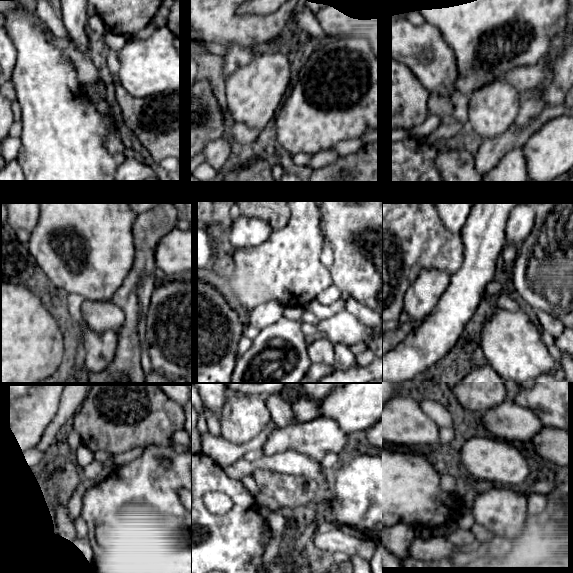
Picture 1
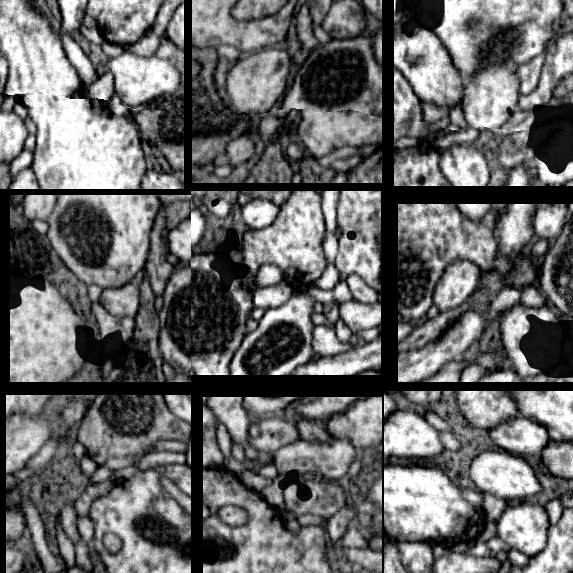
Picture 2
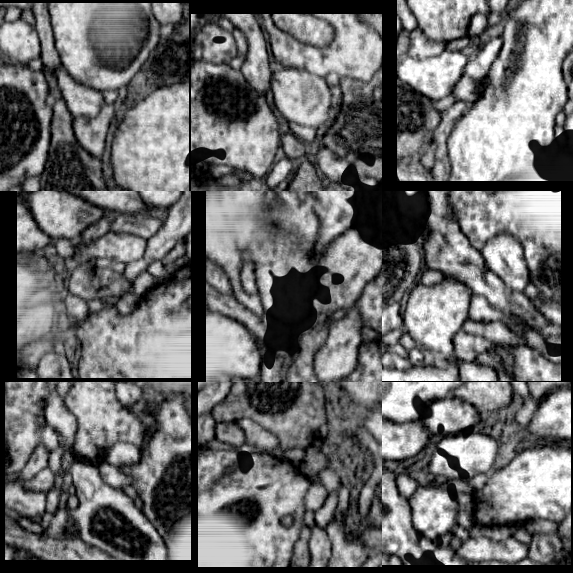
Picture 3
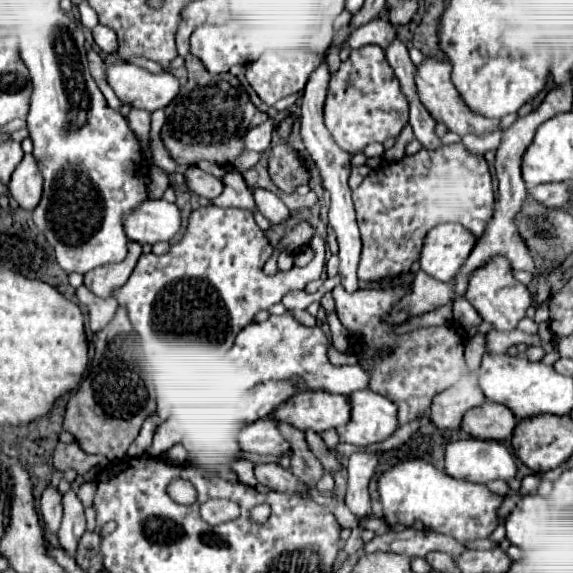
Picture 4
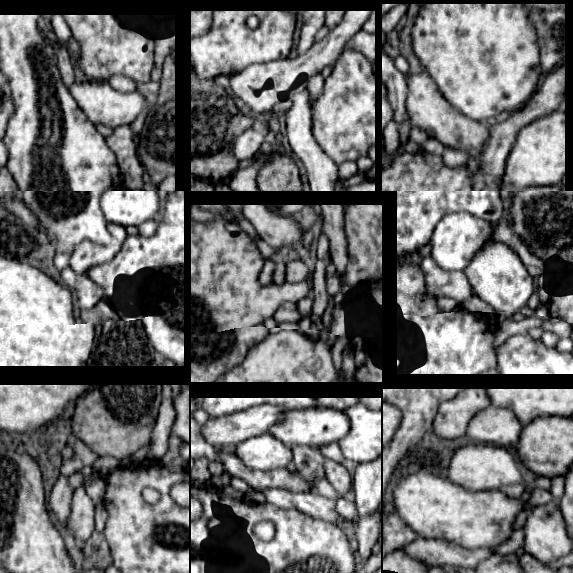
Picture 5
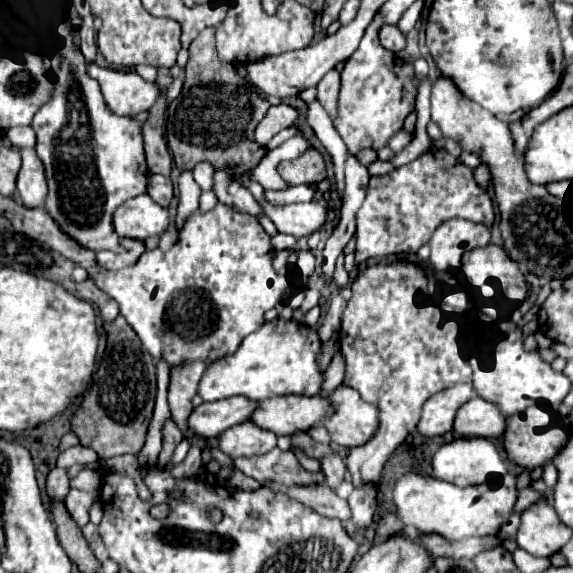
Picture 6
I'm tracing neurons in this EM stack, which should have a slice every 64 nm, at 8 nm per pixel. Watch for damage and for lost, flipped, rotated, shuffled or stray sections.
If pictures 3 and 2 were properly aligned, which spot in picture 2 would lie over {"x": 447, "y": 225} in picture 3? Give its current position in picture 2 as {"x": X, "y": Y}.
{"x": 519, "y": 241}

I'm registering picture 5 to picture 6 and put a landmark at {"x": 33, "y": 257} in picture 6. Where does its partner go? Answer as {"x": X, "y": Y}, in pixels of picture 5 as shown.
{"x": 17, "y": 241}

